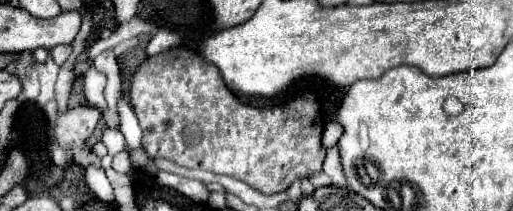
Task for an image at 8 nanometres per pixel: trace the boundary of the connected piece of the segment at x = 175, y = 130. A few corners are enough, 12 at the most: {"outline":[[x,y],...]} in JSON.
{"outline":[[188,48],[148,56],[130,104],[150,156],[264,194],[322,170],[304,92],[246,106]]}

